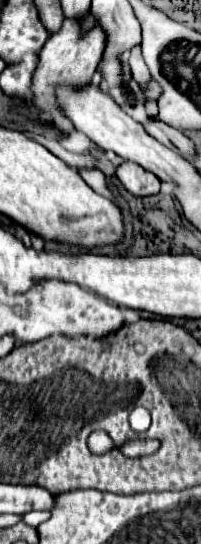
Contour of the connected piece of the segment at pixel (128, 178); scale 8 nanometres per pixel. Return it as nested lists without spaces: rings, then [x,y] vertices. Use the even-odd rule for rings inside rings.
[[[132,162],[120,164],[116,176],[126,186],[126,190],[132,192],[134,196],[152,196],[160,192],[160,180],[138,164]]]

